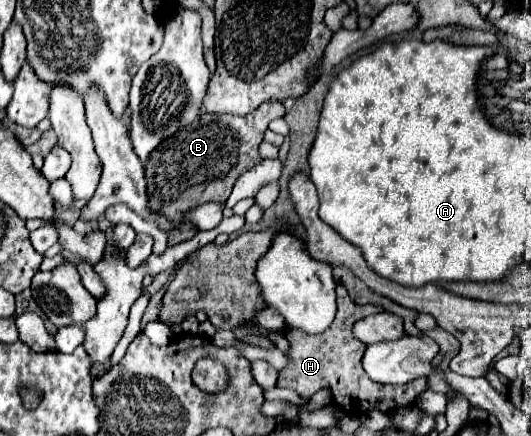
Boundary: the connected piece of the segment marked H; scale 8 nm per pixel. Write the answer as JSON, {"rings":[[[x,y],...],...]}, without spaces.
{"rings":[[[342,285],[336,287],[336,297],[338,297],[338,313],[336,313],[336,319],[332,321],[332,325],[320,333],[320,335],[308,335],[300,329],[286,329],[284,331],[284,337],[288,339],[290,343],[290,351],[286,353],[286,357],[290,359],[290,363],[286,365],[284,371],[280,371],[280,377],[278,377],[278,387],[286,387],[286,389],[294,389],[302,399],[310,399],[316,391],[320,389],[328,389],[332,393],[332,399],[334,403],[344,411],[344,413],[354,413],[354,405],[358,403],[366,403],[370,407],[378,407],[382,411],[392,411],[404,391],[408,387],[414,387],[412,385],[406,385],[406,387],[394,387],[394,385],[380,385],[376,381],[372,381],[364,367],[362,367],[362,355],[364,355],[364,349],[366,345],[360,343],[354,335],[352,335],[352,325],[372,313],[378,313],[382,311],[382,307],[374,307],[374,305],[356,305],[346,289]]]}

